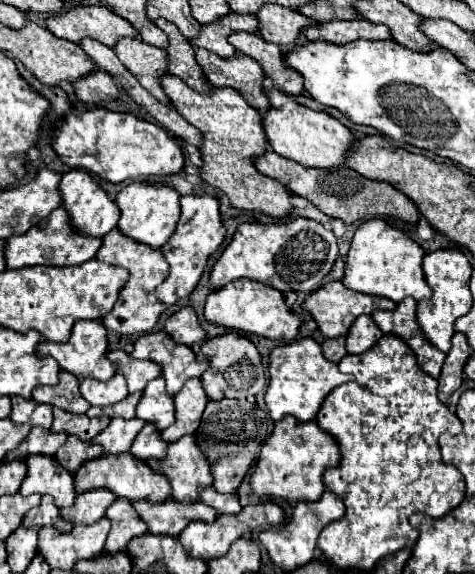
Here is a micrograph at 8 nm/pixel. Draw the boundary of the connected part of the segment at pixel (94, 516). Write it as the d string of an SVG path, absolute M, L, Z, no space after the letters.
M92 490L88 494L76 496L74 506L60 510L60 516L64 518L64 522L70 522L72 526L76 524L96 524L102 516L104 510L116 500L116 496L110 494L110 490Z

